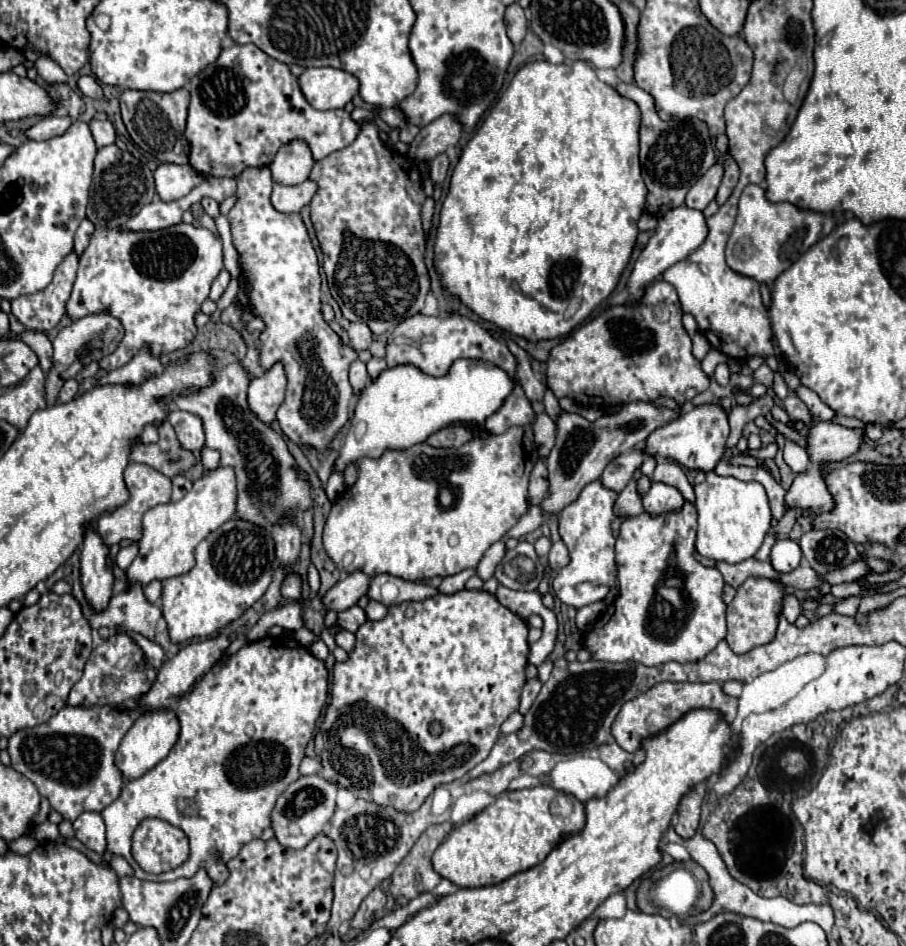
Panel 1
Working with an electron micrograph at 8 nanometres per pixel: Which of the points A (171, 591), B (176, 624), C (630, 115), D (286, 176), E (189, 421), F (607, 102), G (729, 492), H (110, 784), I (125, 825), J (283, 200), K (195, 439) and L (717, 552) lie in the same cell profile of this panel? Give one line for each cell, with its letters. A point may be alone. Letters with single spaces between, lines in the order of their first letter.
A B
C F
D
E K
G L
H
I
J

